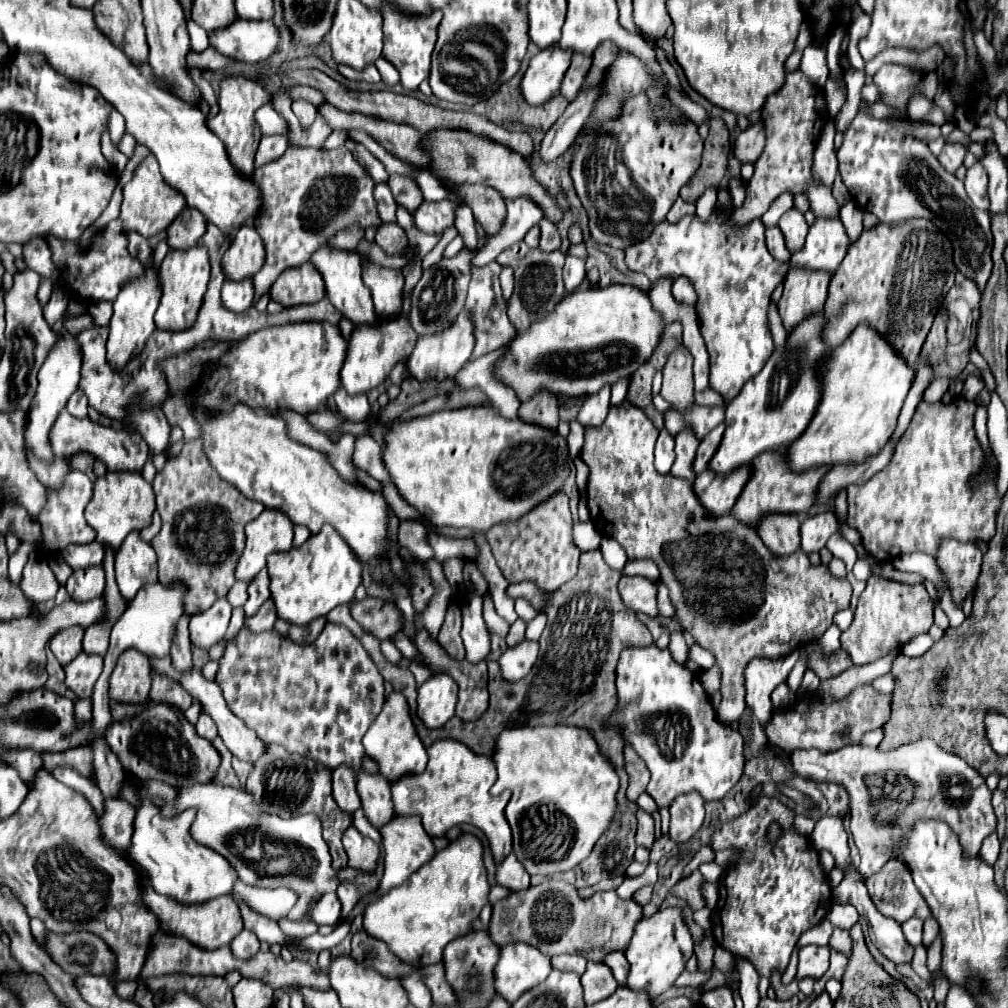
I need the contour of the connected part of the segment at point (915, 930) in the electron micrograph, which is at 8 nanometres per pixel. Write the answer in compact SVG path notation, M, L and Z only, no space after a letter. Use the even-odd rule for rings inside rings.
M913 917L904 922L901 926L908 943L914 947L922 944L923 920Z

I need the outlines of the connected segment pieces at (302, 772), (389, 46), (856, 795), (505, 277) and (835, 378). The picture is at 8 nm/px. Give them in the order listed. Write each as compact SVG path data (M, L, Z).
M268 743L264 755L252 763L252 771L246 779L246 791L252 793L258 805L266 803L268 807L274 807L276 815L280 817L304 813L318 815L324 825L324 841L328 843L334 869L344 869L348 865L348 857L342 845L342 833L352 825L352 815L342 813L342 809L338 809L332 797L332 771L328 767L318 765L312 759L298 757L296 753L288 753L282 745Z
M434 11L426 21L410 21L410 17L398 17L398 13L384 13L384 59L388 59L400 73L400 85L408 91L416 91L418 85L430 75L431 57L436 43L440 11Z
M920 739L910 741L894 751L878 751L864 745L848 745L838 751L822 753L818 749L792 753L790 755L794 771L800 775L812 779L812 781L834 781L842 783L850 793L850 831L856 841L856 847L860 851L862 863L860 863L860 875L870 877L874 875L890 857L892 857L892 843L896 843L914 821L918 819L942 819L946 821L952 831L960 837L960 843L964 847L964 853L968 857L976 857L982 841L996 831L996 817L992 813L992 791L986 787L984 777L972 769L966 761L962 761L958 755L952 755L944 751L938 743L932 739Z
M502 269L502 275L500 275L500 281L502 281L502 293L506 297L506 301L510 301L510 295L512 295L512 289L514 289L514 279L512 279L512 269Z
M862 323L854 329L854 333L836 349L830 351L828 361L824 367L822 379L822 401L814 419L810 421L808 429L788 447L788 463L794 471L806 471L818 465L834 467L836 463L856 463L874 453L878 453L896 429L896 421L902 409L902 403L912 387L914 369L906 365L906 361L896 353L892 345L874 329L870 323Z

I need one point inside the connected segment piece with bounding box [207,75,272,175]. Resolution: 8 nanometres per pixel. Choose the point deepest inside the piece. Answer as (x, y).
(239, 97)

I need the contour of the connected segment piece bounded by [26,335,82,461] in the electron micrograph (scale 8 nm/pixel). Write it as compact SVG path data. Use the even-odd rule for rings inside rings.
M64 335L62 339L56 341L54 349L48 353L40 373L38 373L38 391L36 397L28 409L28 423L26 423L26 443L32 447L34 455L44 459L44 461L52 461L52 453L50 453L50 445L48 445L48 435L50 429L58 417L58 413L66 407L66 401L70 399L70 395L78 389L78 381L80 381L80 365L82 365L82 351L80 345L76 341L76 337L72 335Z

